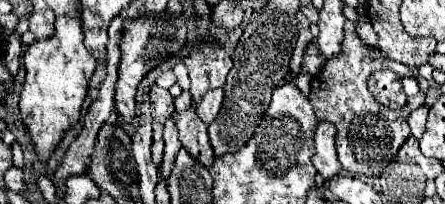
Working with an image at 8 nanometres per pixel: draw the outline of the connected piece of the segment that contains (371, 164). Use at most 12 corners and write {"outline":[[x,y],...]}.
{"outline":[[346,21],[344,49],[312,77],[350,173],[380,175],[410,137],[408,115],[368,91],[374,57]]}

